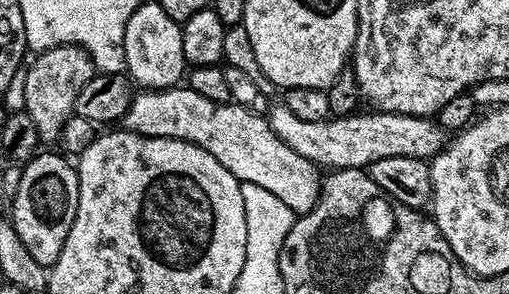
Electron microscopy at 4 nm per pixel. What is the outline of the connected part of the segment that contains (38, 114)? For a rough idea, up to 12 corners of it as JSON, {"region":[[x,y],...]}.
{"region":[[80,46],[41,51],[25,67],[25,112],[59,141],[96,71]]}

